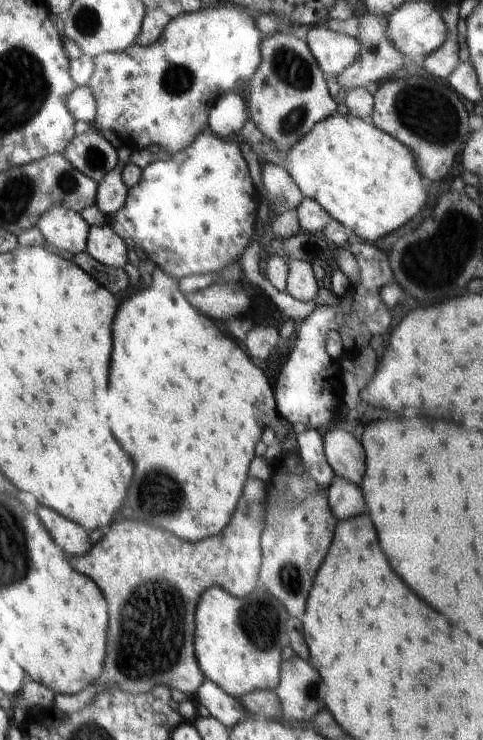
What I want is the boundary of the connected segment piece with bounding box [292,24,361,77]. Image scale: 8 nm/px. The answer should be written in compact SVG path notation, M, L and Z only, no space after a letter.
M325 24L311 27L292 27L292 32L306 41L310 52L327 77L337 77L359 56L359 40L342 33L334 32Z

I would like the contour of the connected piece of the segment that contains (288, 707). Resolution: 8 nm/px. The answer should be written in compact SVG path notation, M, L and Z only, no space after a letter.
M296 654L290 660L281 662L281 673L278 686L275 693L280 699L283 710L282 720L292 720L293 718L300 720L315 720L316 712L320 712L320 708L324 706L324 682L318 676L318 672L308 666L306 660L298 658Z

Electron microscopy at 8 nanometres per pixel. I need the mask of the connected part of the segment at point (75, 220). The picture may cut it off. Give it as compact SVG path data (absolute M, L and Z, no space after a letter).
M53 206L40 216L39 227L45 242L70 254L87 252L89 225L76 210Z

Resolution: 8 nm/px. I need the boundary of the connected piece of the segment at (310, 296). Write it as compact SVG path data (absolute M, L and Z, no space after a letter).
M284 258L288 265L287 292L302 302L312 302L318 294L318 281L314 277L312 264L298 259Z

